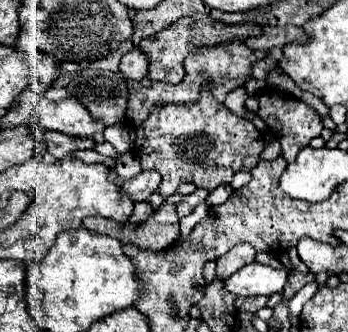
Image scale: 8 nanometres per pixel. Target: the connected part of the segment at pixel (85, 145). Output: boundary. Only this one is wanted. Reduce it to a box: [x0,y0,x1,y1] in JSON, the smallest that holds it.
[43,131,95,159]

